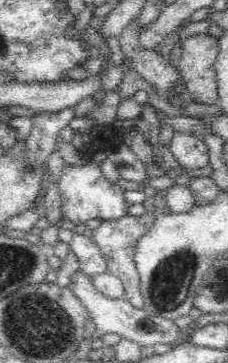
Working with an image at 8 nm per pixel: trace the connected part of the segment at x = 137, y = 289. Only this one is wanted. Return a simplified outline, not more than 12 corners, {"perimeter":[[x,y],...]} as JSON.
{"perimeter":[[126,215],[102,221],[92,240],[124,297],[144,309],[134,259],[139,240],[156,216]]}

